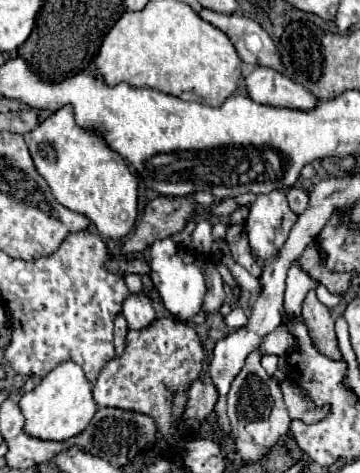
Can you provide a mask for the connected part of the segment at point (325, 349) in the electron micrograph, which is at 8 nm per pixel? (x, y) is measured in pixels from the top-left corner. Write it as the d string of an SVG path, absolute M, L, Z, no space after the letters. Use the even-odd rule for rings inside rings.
M314 290L308 292L304 306L302 306L302 316L306 320L310 338L316 346L316 350L324 356L328 356L330 360L344 360L340 348L338 348L338 340L334 334L334 320L330 318L330 310L316 298Z

